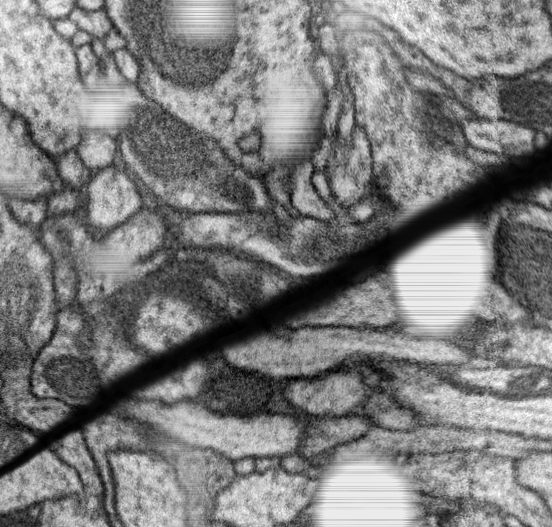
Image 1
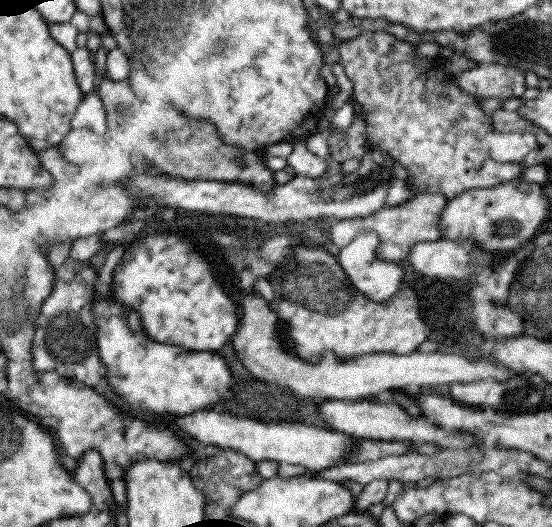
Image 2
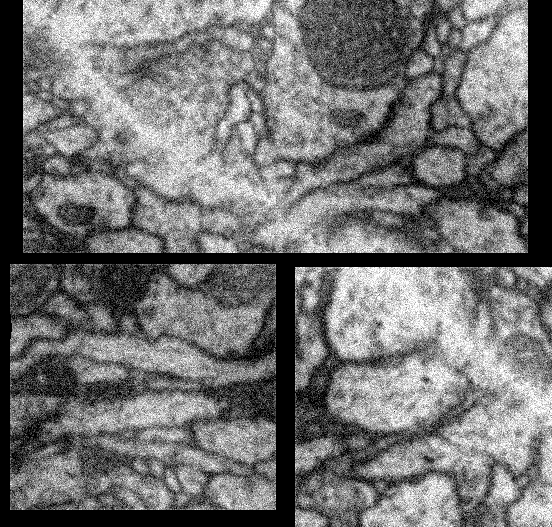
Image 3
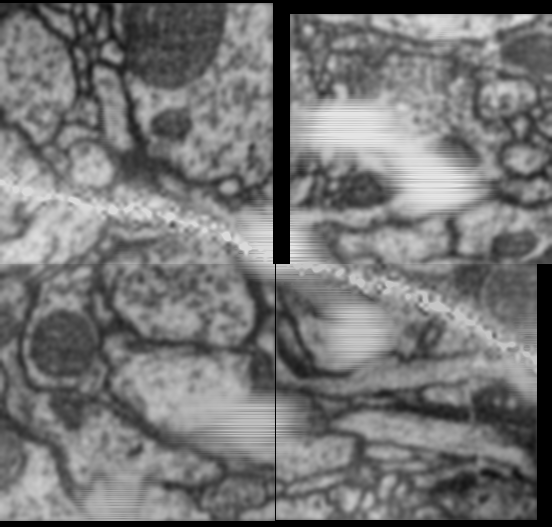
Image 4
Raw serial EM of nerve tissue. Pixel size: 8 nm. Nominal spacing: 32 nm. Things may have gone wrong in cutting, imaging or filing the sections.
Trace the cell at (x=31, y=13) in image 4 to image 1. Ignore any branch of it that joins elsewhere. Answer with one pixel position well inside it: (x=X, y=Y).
(x=36, y=71)

